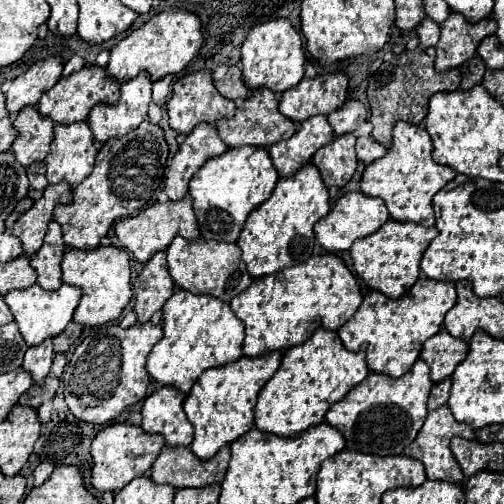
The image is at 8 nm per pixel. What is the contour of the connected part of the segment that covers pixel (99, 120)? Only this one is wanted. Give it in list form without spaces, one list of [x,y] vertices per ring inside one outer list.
[[[143,72],[137,78],[121,84],[121,98],[113,106],[97,104],[87,124],[93,132],[93,140],[105,144],[111,138],[127,136],[143,120],[147,120],[147,106],[151,102],[151,80]]]

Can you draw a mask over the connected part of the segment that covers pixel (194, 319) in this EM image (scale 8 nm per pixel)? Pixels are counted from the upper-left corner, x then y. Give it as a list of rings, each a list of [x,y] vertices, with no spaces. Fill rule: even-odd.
[[[175,290],[163,306],[163,338],[149,352],[145,370],[155,382],[187,394],[203,370],[239,360],[243,356],[243,338],[243,324],[229,304],[223,304],[213,296]]]

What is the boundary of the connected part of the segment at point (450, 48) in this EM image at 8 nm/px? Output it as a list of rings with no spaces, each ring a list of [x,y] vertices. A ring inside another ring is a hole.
[[[451,12],[449,18],[441,24],[441,38],[435,46],[435,70],[459,68],[463,62],[471,60],[477,52],[477,46],[483,38],[493,36],[497,22],[493,18],[483,18],[477,24],[469,24],[463,16]]]

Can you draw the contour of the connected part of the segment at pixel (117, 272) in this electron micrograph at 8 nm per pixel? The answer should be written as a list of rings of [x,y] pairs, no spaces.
[[[99,246],[95,250],[75,250],[69,248],[61,262],[63,284],[79,286],[83,296],[79,306],[75,308],[73,320],[83,326],[101,326],[107,322],[115,322],[125,306],[129,304],[131,292],[131,268],[127,252],[115,246]]]

